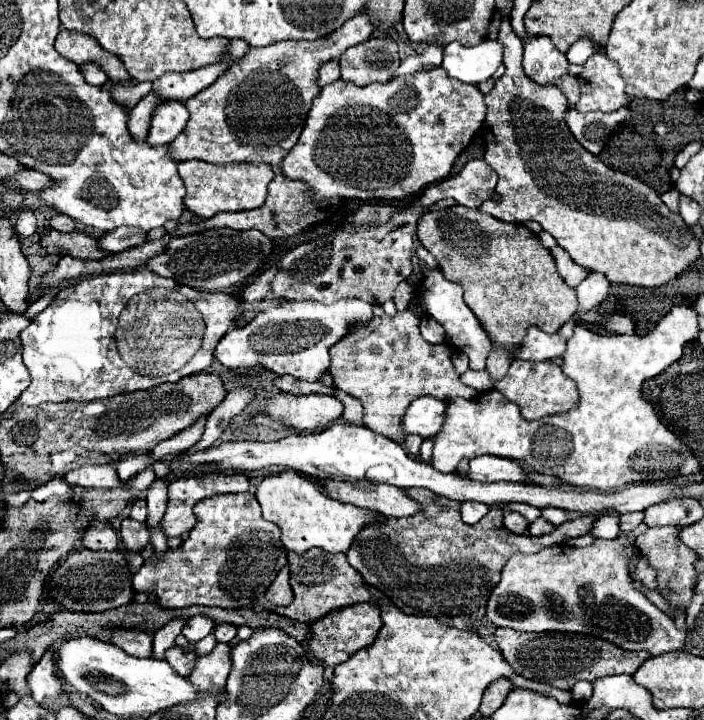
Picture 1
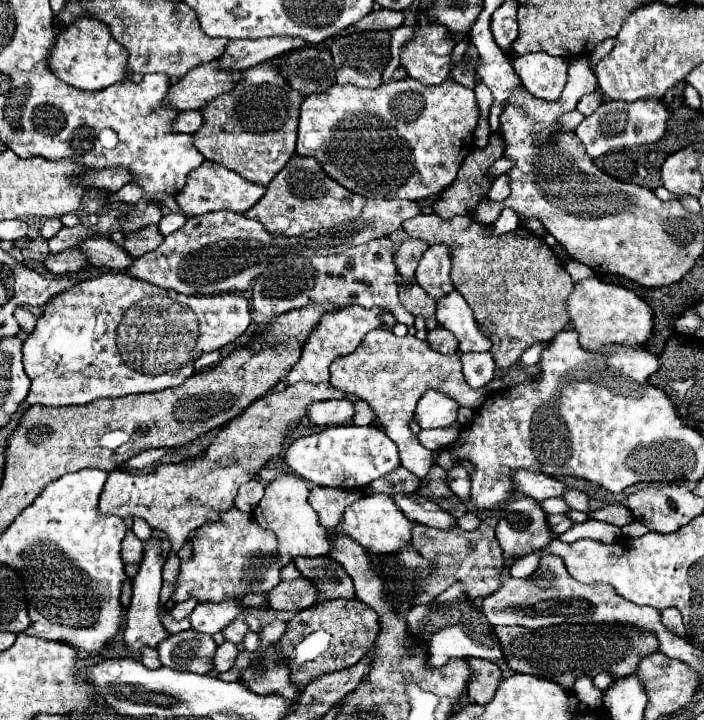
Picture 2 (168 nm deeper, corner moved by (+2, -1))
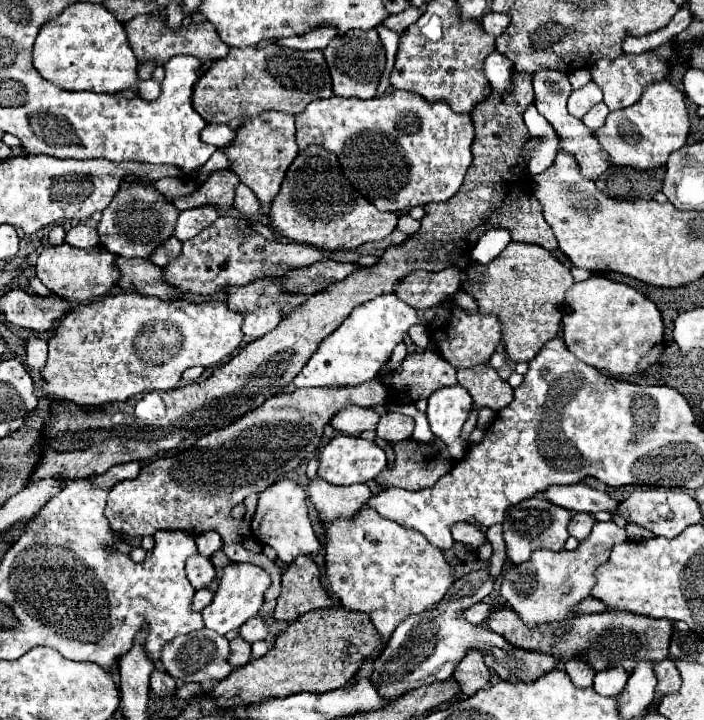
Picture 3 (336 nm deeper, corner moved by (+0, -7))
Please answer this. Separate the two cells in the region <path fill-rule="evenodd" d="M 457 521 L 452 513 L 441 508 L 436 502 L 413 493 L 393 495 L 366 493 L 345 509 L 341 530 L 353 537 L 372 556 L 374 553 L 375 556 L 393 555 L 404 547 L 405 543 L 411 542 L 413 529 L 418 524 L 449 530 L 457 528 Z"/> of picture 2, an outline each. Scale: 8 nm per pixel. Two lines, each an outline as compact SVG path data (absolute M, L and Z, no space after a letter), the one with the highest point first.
M366 493L345 509L341 530L367 549L370 555L374 556L376 553L375 556L378 556L393 555L404 547L405 543L411 542L412 532L416 526L418 523L404 515L395 503L393 495Z
M413 493L393 494L393 497L404 515L418 524L443 530L457 528L458 519L428 498Z

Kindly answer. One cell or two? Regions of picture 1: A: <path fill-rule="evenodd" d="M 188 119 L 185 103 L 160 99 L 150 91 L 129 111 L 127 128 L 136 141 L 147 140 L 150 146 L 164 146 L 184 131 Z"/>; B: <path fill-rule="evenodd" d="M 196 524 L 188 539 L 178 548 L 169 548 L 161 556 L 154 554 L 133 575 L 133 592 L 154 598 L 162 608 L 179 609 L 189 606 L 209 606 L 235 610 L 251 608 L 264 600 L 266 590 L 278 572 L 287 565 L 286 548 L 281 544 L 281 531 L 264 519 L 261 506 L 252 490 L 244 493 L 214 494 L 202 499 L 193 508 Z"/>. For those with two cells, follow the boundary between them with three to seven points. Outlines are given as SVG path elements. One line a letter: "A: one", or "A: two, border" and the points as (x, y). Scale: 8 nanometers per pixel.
A: two, border (161, 99), (150, 114), (149, 128), (145, 139)
B: one

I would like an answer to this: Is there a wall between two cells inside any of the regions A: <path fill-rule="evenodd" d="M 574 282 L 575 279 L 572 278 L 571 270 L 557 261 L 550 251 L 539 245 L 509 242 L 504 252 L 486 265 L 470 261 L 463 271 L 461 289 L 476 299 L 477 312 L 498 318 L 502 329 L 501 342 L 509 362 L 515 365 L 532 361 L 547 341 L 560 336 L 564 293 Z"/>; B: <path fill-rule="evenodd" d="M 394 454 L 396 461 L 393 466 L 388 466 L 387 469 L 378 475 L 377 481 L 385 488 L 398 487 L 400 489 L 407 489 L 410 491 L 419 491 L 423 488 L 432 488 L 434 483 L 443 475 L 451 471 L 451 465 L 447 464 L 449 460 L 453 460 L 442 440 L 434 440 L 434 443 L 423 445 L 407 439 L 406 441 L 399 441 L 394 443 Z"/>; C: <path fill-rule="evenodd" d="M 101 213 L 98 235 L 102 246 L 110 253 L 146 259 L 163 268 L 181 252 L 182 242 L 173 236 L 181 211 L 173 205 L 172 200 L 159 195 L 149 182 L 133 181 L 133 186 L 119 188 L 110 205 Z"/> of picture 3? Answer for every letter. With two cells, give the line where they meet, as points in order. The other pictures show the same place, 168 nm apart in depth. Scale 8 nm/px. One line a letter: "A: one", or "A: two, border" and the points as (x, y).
A: one
B: one
C: two, border (172, 236), (166, 238), (148, 256), (149, 259)

